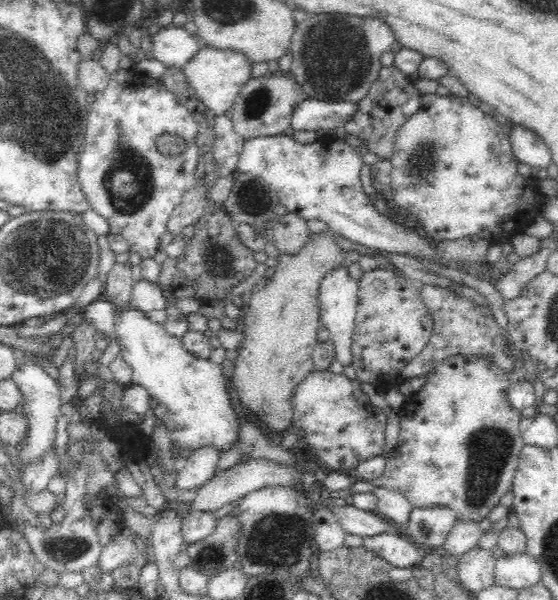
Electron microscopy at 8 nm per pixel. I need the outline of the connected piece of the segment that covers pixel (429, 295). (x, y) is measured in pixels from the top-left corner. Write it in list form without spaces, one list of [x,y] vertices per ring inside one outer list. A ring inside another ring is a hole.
[[[429,284],[419,286],[420,298],[427,306],[429,313],[433,316],[434,330],[430,338],[429,345],[413,358],[409,365],[402,370],[401,380],[408,378],[417,378],[431,371],[437,363],[445,361],[448,357],[454,355],[468,355],[481,358],[489,358],[491,363],[499,365],[505,372],[519,376],[525,376],[532,382],[534,379],[530,375],[520,373],[521,367],[515,365],[504,354],[504,340],[502,332],[494,318],[490,308],[485,308],[474,304],[471,300],[463,296],[455,295],[452,292],[431,286]]]

